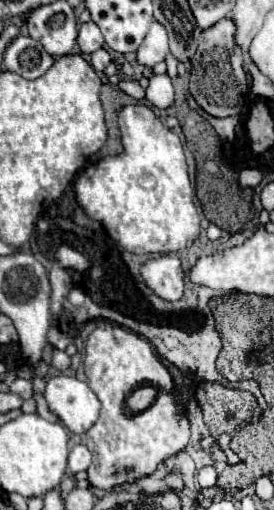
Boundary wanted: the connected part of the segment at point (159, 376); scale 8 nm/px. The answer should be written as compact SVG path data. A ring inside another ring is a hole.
M105 321L89 334L85 342L83 366L89 388L101 400L101 416L85 432L85 446L93 454L93 462L87 470L87 480L91 486L113 490L123 484L135 484L137 480L151 476L165 459L183 452L191 440L189 420L183 408L175 404L171 374L159 362L147 338L125 330L117 323ZM143 384L155 386L157 398L143 412L129 412L125 408L125 400ZM149 438L161 440L151 442Z

